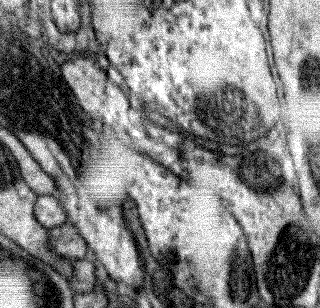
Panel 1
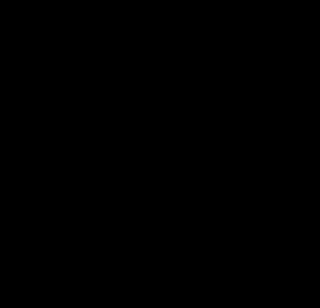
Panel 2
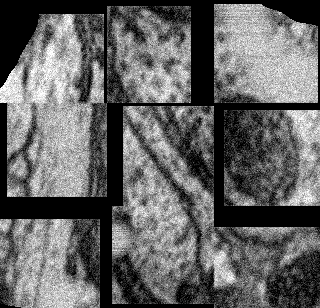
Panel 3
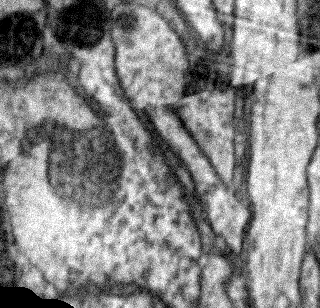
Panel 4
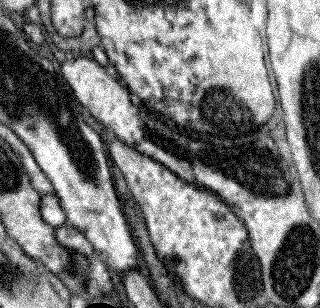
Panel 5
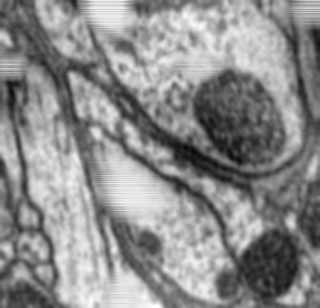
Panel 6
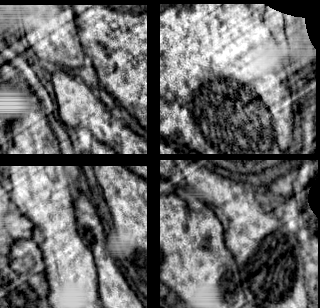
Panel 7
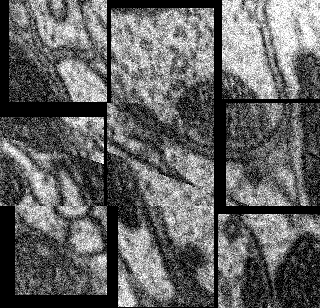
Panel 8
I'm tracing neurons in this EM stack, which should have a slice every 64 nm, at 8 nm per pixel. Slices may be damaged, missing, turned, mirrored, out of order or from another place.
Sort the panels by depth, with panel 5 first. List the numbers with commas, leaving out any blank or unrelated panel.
5, 1, 8, 7, 6, 3, 4

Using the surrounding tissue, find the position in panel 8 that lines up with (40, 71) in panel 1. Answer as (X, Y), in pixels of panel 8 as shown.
(33, 66)

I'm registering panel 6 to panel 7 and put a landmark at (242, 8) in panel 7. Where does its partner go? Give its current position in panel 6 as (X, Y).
(246, 5)

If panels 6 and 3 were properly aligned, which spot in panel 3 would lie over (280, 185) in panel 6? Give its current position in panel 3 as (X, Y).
(265, 241)

